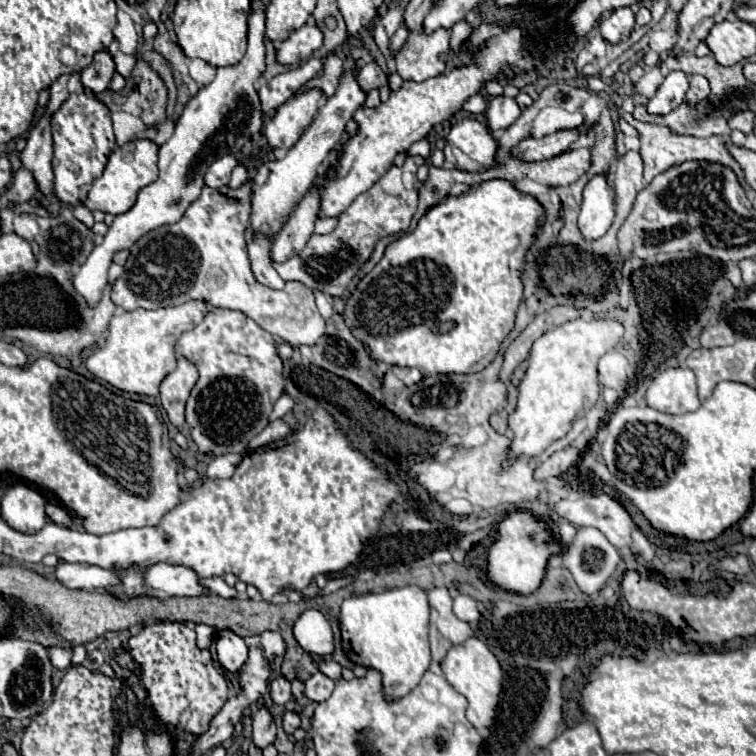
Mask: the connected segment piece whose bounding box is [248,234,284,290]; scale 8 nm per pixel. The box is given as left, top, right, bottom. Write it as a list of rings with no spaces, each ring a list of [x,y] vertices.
[[[254,236],[252,242],[248,244],[248,256],[252,262],[252,272],[256,276],[256,280],[268,288],[280,290],[284,286],[284,280],[276,280],[276,272],[272,270],[270,264],[270,242],[262,236]]]

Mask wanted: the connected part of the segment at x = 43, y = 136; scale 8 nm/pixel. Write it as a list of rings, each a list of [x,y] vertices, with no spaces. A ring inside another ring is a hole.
[[[42,116],[38,124],[26,136],[28,144],[20,154],[22,166],[32,172],[34,182],[44,198],[54,196],[54,174],[52,174],[52,136],[50,118]]]

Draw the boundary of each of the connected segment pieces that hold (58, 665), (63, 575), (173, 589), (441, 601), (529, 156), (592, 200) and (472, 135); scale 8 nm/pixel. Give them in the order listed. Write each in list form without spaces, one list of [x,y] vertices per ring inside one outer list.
[[[48,646],[48,656],[54,666],[54,670],[66,670],[70,668],[70,658],[72,658],[72,648],[60,648],[60,646]]]
[[[58,562],[54,568],[54,580],[64,584],[66,588],[86,588],[86,590],[108,590],[110,586],[118,584],[118,578],[114,572],[90,566],[90,564],[68,564]]]
[[[158,562],[146,572],[146,586],[158,596],[202,596],[208,588],[200,584],[200,576],[184,564]]]
[[[434,588],[428,592],[430,602],[430,648],[432,648],[432,660],[440,662],[446,652],[462,644],[466,638],[470,638],[474,632],[472,628],[458,620],[452,612],[452,596],[448,596],[448,590]]]
[[[580,126],[580,128],[572,128],[572,130],[558,130],[558,132],[542,136],[542,138],[528,136],[514,148],[514,156],[522,158],[522,160],[530,160],[530,162],[558,156],[558,154],[566,152],[568,146],[574,144],[582,134],[586,134],[586,130],[588,130],[586,126]]]
[[[596,176],[584,188],[582,212],[578,228],[586,240],[602,238],[614,220],[614,194],[606,184],[604,176]]]
[[[464,118],[452,126],[446,136],[444,154],[454,162],[458,170],[484,172],[496,166],[498,140],[492,136],[490,128],[472,118]]]

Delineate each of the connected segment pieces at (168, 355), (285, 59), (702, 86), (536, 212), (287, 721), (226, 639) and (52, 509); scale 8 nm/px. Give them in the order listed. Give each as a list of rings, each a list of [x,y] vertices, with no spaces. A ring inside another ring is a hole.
[[[190,300],[186,304],[172,308],[158,308],[158,310],[138,308],[134,312],[118,312],[110,322],[108,340],[86,360],[86,368],[96,378],[112,384],[122,392],[140,396],[158,396],[160,382],[176,368],[174,342],[182,332],[200,324],[204,312],[206,304],[198,300]]]
[[[304,24],[300,30],[294,30],[292,36],[278,46],[278,50],[276,50],[276,60],[278,60],[280,64],[306,62],[320,46],[322,46],[322,32],[320,32],[320,28],[316,28],[314,24]]]
[[[692,74],[692,76],[690,76],[690,90],[688,90],[688,94],[686,94],[686,100],[688,100],[688,102],[698,102],[698,100],[704,100],[708,94],[710,94],[708,80],[706,80],[704,76]]]
[[[488,180],[474,184],[460,196],[448,196],[418,220],[414,232],[394,240],[376,268],[358,282],[346,302],[346,324],[378,362],[418,366],[428,376],[482,372],[514,328],[516,312],[524,298],[520,274],[526,266],[526,252],[534,246],[544,218],[542,204],[508,180]]]
[[[288,710],[288,712],[284,714],[284,718],[282,718],[282,728],[284,728],[284,732],[290,736],[298,726],[300,726],[300,716],[298,716],[296,712]]]
[[[230,630],[218,632],[216,650],[218,650],[218,662],[230,672],[240,672],[248,660],[248,648],[244,640]]]
[[[46,504],[46,514],[48,514],[50,520],[56,522],[56,524],[70,526],[70,522],[72,522],[70,516],[68,516],[68,512],[62,510],[62,506],[58,506],[58,504]]]

